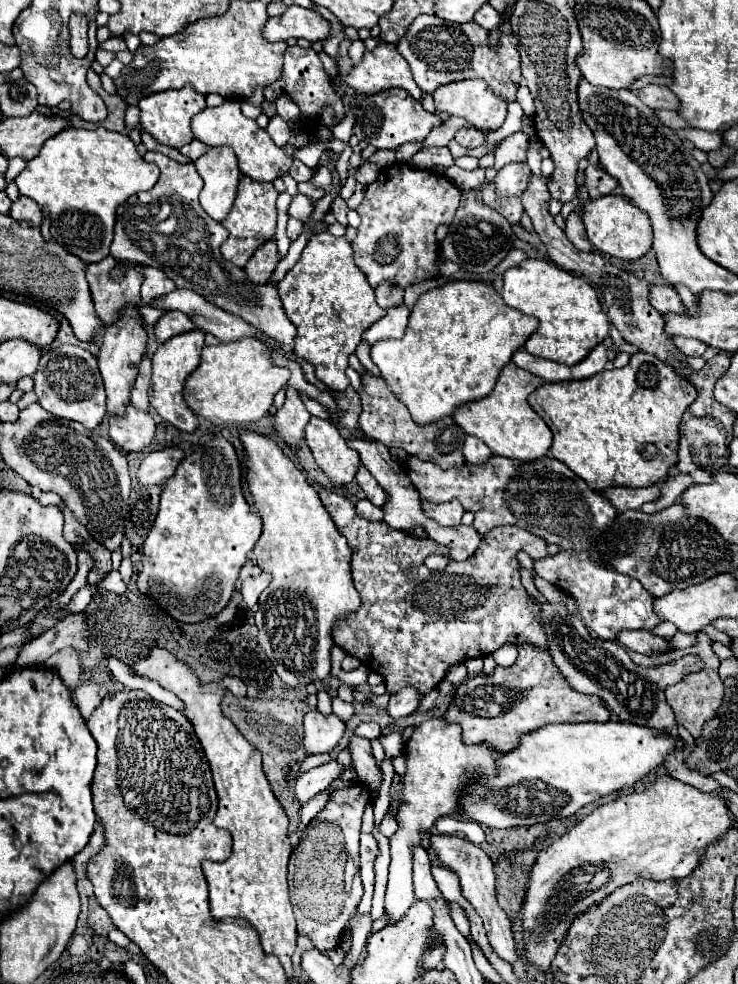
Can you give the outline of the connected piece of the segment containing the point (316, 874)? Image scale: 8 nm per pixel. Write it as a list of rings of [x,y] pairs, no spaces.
[[[363,784],[333,792],[325,810],[301,832],[289,860],[289,894],[297,918],[297,932],[311,938],[317,950],[339,946],[343,930],[363,896],[359,876],[359,834],[361,816],[371,802],[371,794]]]

